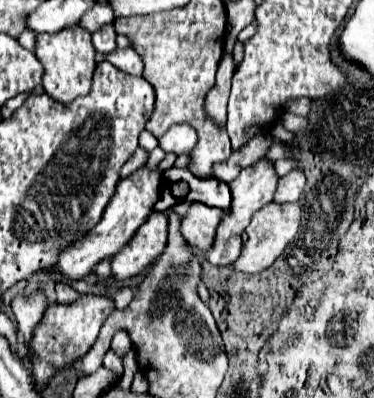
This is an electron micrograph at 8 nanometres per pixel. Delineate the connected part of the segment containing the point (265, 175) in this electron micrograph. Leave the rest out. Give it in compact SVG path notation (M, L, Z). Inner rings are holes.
M259 158L255 162L255 166L247 166L245 170L241 170L241 174L229 184L231 188L231 194L233 194L233 202L231 202L231 212L227 212L217 228L217 238L215 238L215 244L211 246L211 250L207 252L207 260L211 264L217 264L217 266L229 266L233 264L239 254L241 254L241 234L243 230L247 228L251 216L255 210L259 210L261 206L265 206L267 202L273 200L273 194L277 190L277 182L279 182L279 176L275 172L275 164L267 158Z

